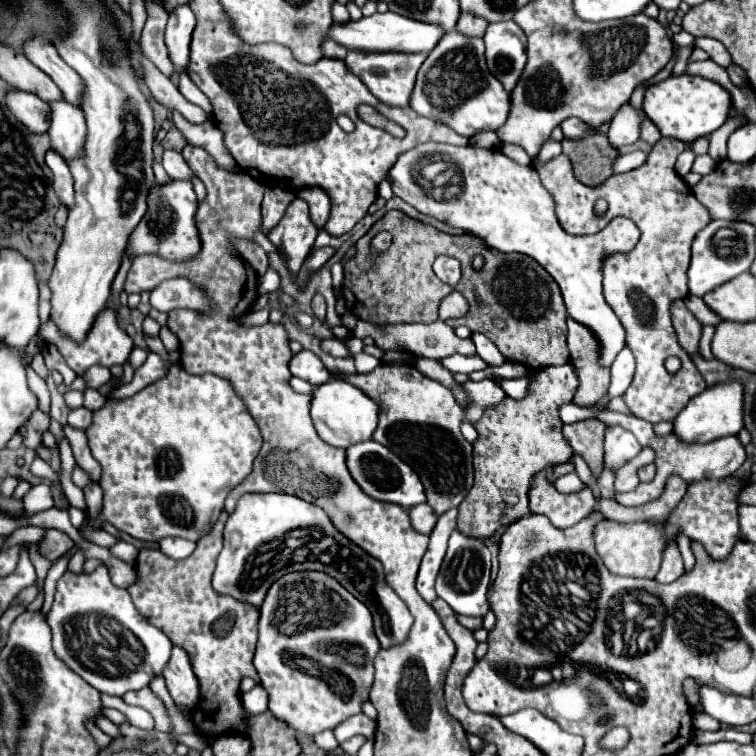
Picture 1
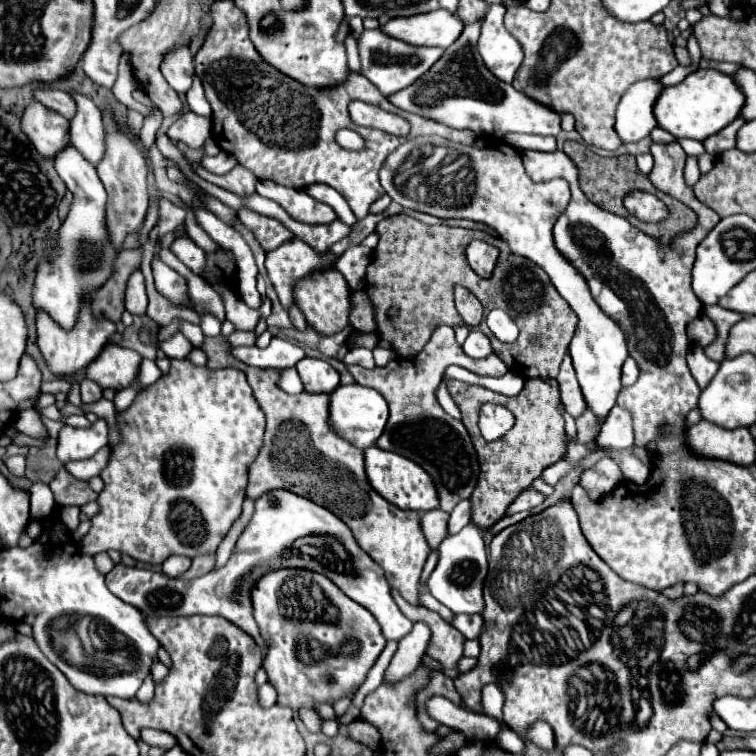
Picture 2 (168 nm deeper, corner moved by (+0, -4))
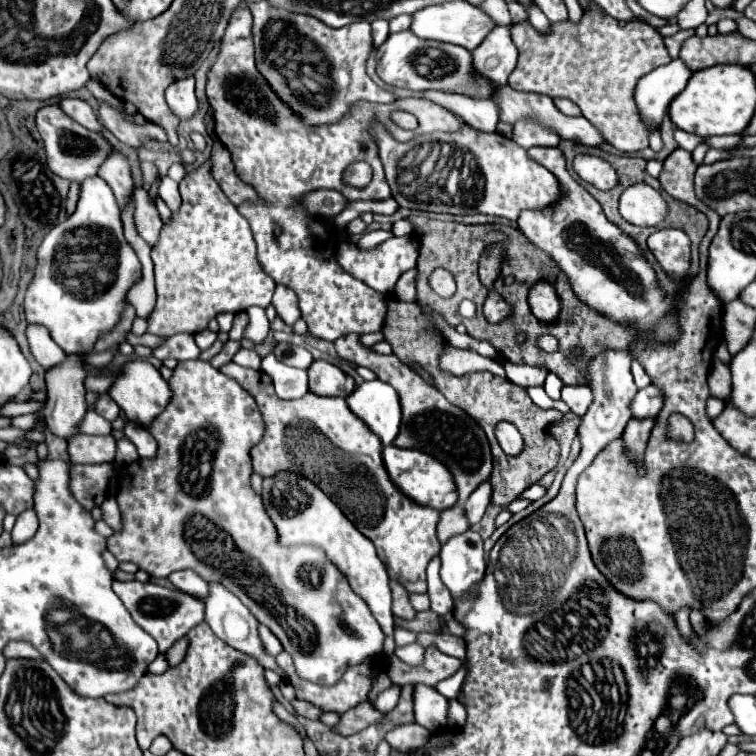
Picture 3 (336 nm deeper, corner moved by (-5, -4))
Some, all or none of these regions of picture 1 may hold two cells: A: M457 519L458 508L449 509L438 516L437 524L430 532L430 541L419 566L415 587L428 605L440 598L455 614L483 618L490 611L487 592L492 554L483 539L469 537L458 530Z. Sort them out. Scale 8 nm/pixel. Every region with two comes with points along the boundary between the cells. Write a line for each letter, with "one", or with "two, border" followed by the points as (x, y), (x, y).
A: two, border (455, 527), (447, 539), (446, 550), (433, 584), (437, 597)

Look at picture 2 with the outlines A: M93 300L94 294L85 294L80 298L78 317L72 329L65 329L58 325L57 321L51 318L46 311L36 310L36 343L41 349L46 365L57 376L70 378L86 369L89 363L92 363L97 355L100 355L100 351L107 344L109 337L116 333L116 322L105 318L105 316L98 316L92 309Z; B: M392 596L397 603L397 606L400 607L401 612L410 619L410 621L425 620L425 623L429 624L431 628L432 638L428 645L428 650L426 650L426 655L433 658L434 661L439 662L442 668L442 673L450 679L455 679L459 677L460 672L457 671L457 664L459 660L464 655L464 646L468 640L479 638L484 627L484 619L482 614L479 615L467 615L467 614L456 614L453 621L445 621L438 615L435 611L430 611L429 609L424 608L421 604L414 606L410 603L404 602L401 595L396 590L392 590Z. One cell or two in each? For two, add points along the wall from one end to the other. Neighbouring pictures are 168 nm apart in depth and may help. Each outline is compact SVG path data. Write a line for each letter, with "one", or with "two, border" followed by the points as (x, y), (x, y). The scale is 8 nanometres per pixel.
A: one
B: two, border (449, 622), (459, 631), (468, 639)

